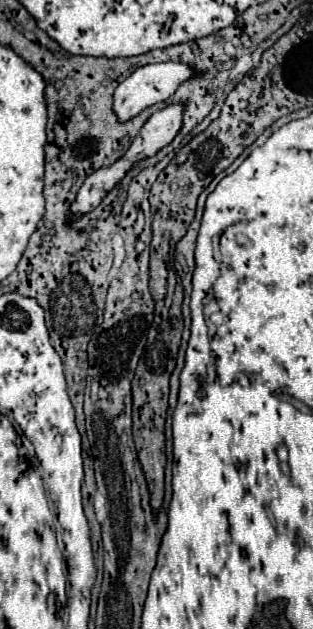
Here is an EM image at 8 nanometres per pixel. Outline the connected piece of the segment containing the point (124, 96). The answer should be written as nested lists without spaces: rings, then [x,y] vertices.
[[[167,61],[167,63],[155,63],[155,65],[143,65],[139,69],[135,69],[123,83],[119,83],[119,87],[115,89],[115,95],[113,95],[113,113],[119,117],[119,121],[129,121],[131,117],[139,115],[143,109],[159,103],[159,101],[165,101],[169,99],[177,87],[191,79],[195,75],[195,71],[189,67],[189,65],[183,65],[183,63],[173,63],[173,61]]]

